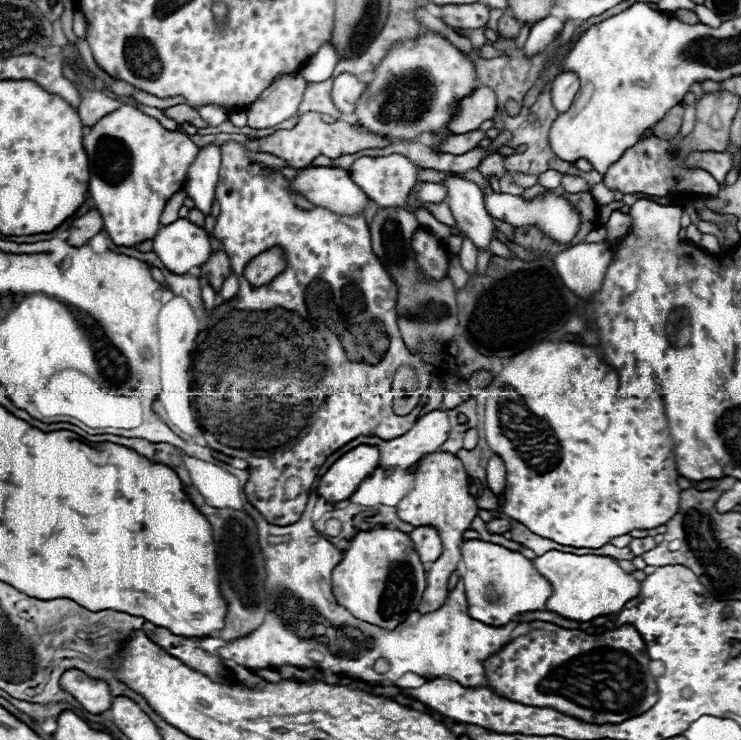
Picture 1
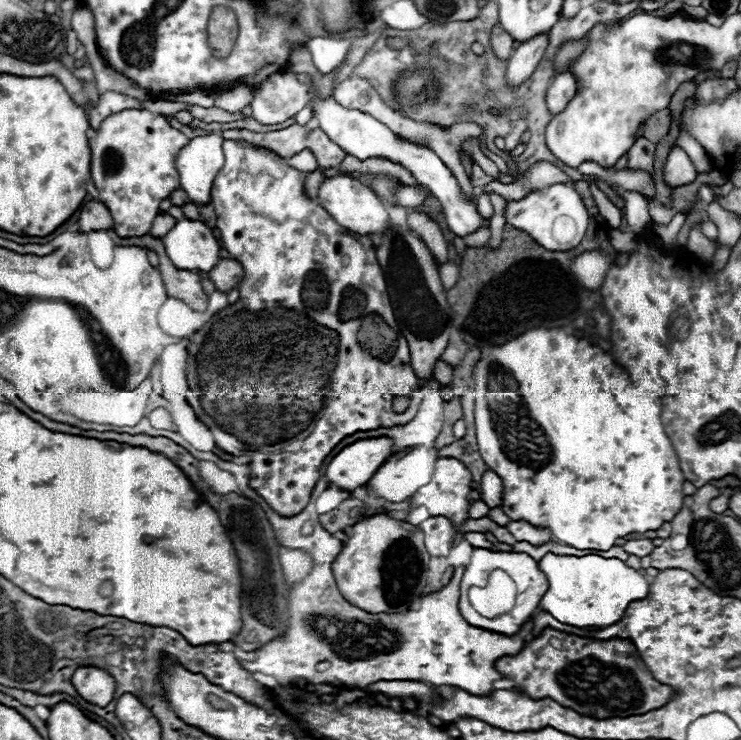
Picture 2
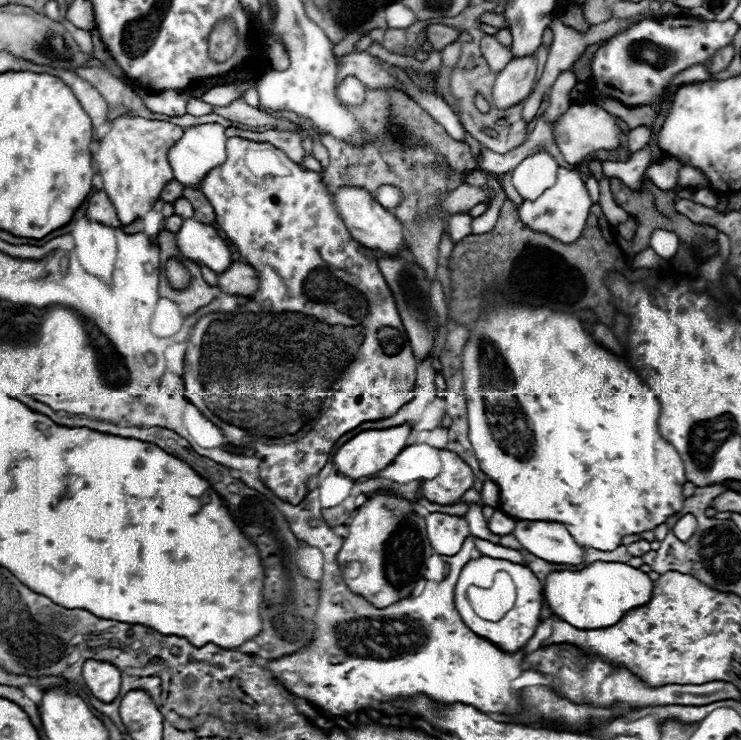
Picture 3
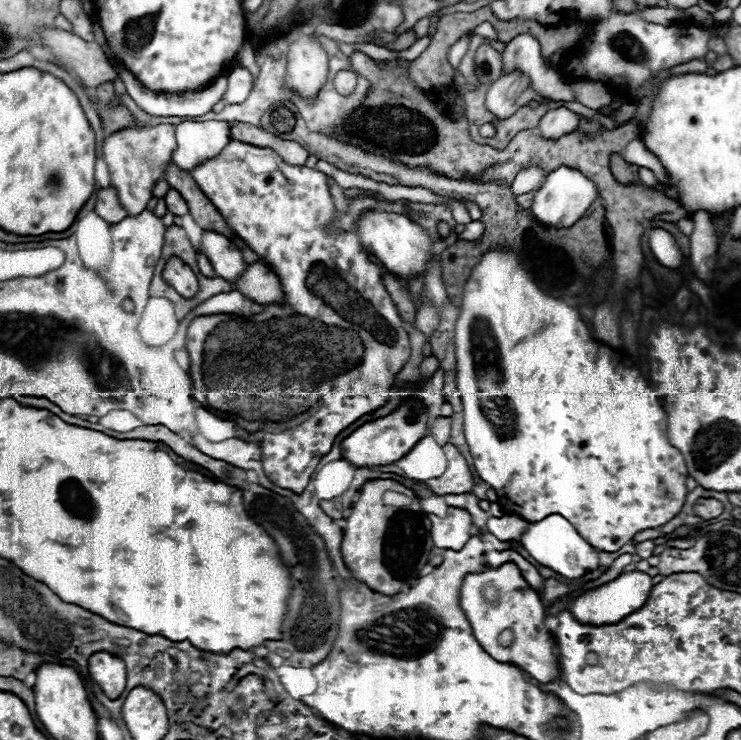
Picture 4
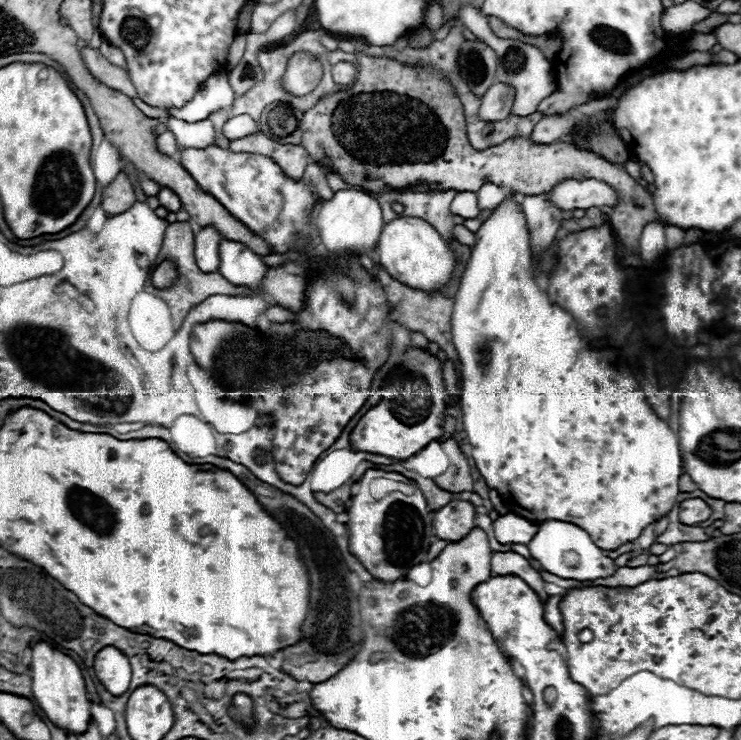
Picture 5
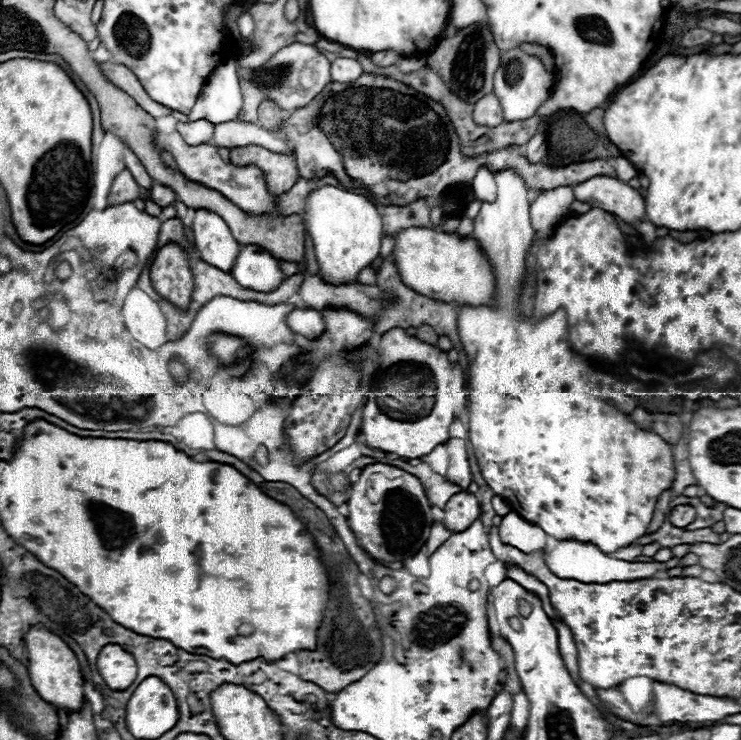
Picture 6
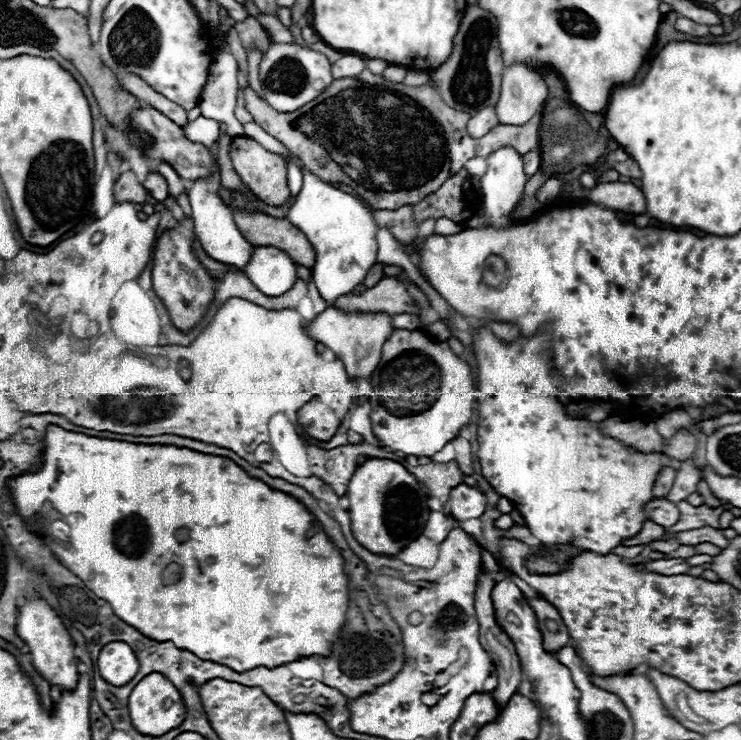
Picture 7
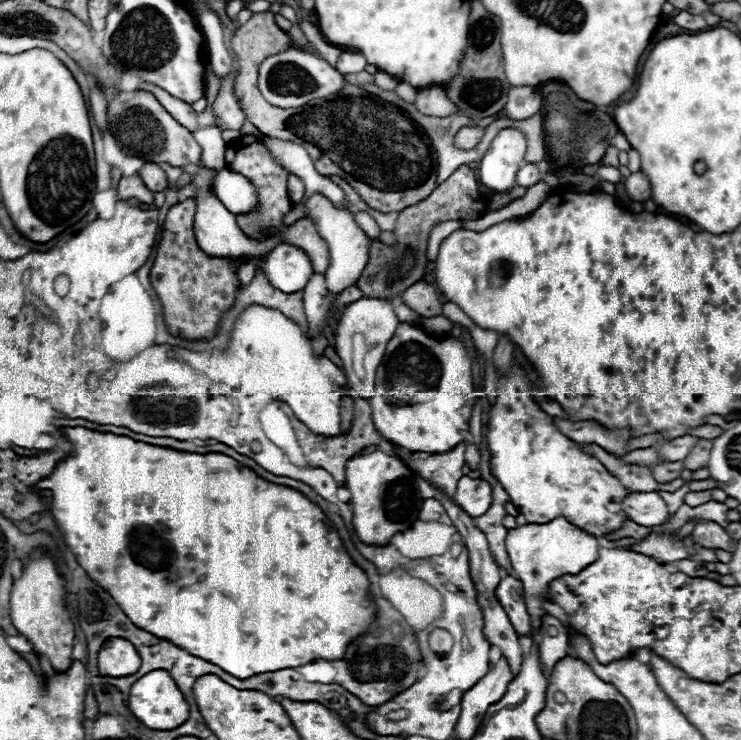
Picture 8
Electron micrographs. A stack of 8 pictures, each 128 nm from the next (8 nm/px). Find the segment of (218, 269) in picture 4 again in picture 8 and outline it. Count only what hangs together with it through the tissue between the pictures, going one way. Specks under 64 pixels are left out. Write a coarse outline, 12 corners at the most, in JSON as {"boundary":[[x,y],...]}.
{"boundary":[[290,244],[266,254],[260,270],[286,294],[314,274],[308,256]]}

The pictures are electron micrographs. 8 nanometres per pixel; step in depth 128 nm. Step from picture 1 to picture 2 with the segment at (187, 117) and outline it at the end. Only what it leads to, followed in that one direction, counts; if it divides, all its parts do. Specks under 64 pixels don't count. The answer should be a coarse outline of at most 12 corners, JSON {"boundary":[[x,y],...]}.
{"boundary":[[192,106],[190,114],[198,120],[232,122],[242,118],[240,112],[228,114],[220,108]]}

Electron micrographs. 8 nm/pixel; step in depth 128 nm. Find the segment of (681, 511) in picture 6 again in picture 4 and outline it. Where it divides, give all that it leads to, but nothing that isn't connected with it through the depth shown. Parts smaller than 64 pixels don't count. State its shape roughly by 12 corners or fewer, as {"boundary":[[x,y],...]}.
{"boundary":[[714,498],[696,502],[694,510],[702,520],[718,518],[724,504]]}

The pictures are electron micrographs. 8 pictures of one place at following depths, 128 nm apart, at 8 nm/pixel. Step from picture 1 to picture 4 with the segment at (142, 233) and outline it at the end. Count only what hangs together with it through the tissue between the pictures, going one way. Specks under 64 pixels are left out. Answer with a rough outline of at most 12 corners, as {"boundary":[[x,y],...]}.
{"boundary":[[172,124],[104,140],[110,186],[128,216],[146,210],[176,146]]}

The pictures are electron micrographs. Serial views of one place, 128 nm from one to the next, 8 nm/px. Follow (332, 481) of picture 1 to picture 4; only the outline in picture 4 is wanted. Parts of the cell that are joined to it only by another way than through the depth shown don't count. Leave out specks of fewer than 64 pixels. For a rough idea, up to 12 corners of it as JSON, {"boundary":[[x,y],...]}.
{"boundary":[[420,402],[360,426],[342,458],[374,468],[400,460],[424,436]]}

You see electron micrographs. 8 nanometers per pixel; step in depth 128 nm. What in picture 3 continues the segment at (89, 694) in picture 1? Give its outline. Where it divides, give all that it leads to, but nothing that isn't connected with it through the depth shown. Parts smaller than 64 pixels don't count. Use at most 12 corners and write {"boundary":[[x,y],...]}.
{"boundary":[[86,660],[82,678],[102,702],[120,692],[120,670],[108,662]]}

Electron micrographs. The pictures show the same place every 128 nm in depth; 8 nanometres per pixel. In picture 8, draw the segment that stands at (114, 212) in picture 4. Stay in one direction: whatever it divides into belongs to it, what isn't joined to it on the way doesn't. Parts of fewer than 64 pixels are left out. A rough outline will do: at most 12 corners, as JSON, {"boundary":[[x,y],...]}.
{"boundary":[[138,174],[120,178],[116,190],[122,200],[136,198],[152,204],[152,192]]}

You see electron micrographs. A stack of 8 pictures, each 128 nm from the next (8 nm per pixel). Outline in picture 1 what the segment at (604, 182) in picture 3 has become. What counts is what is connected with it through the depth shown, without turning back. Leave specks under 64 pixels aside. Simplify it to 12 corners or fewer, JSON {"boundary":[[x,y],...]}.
{"boundary":[[612,212],[606,222],[608,240],[620,240],[630,230],[630,216]]}

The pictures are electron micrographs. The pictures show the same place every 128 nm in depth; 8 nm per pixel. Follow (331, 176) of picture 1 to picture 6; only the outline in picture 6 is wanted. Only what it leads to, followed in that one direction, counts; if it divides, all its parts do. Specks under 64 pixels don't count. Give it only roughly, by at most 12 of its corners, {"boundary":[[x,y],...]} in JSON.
{"boundary":[[410,226],[394,234],[402,282],[470,306],[494,298],[472,236]]}

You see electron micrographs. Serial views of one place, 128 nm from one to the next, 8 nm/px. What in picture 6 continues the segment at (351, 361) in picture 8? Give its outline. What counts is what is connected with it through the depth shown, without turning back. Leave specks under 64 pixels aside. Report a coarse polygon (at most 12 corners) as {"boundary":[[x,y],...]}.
{"boundary":[[294,308],[286,324],[296,334],[318,338],[324,322],[318,310]]}

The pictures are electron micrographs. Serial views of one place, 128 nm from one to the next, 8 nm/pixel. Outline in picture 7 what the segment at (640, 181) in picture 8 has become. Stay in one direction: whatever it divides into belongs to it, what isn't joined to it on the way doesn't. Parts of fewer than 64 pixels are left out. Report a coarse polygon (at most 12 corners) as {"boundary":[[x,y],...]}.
{"boundary":[[596,182],[588,200],[622,214],[646,212],[636,184]]}

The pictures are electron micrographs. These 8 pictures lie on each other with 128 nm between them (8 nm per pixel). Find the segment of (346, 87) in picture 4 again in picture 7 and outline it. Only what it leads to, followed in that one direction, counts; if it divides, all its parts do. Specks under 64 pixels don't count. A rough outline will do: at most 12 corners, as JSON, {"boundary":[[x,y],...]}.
{"boundary":[[346,54],[332,64],[332,78],[356,78],[364,58]]}

